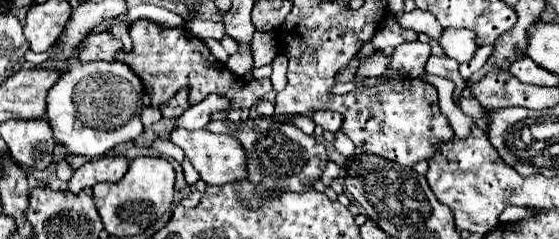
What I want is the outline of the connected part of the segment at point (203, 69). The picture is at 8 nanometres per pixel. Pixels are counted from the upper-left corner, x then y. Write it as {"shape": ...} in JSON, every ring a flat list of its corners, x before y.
{"shape":[[136,20,130,24,130,38,132,38,132,50,130,52,120,50,114,56,114,60,128,64,136,72,136,76,142,80,142,86,150,90,154,108,174,98,178,90,184,86,190,88,190,100,188,100,190,104,198,104,206,96,216,94,224,96,230,102,228,110,250,108,256,102,260,102,268,92,272,92,272,84,268,78,252,80,248,84,242,78,236,78,230,72,230,68,218,62,204,46,204,42,192,36,186,28,162,28,152,20]]}

